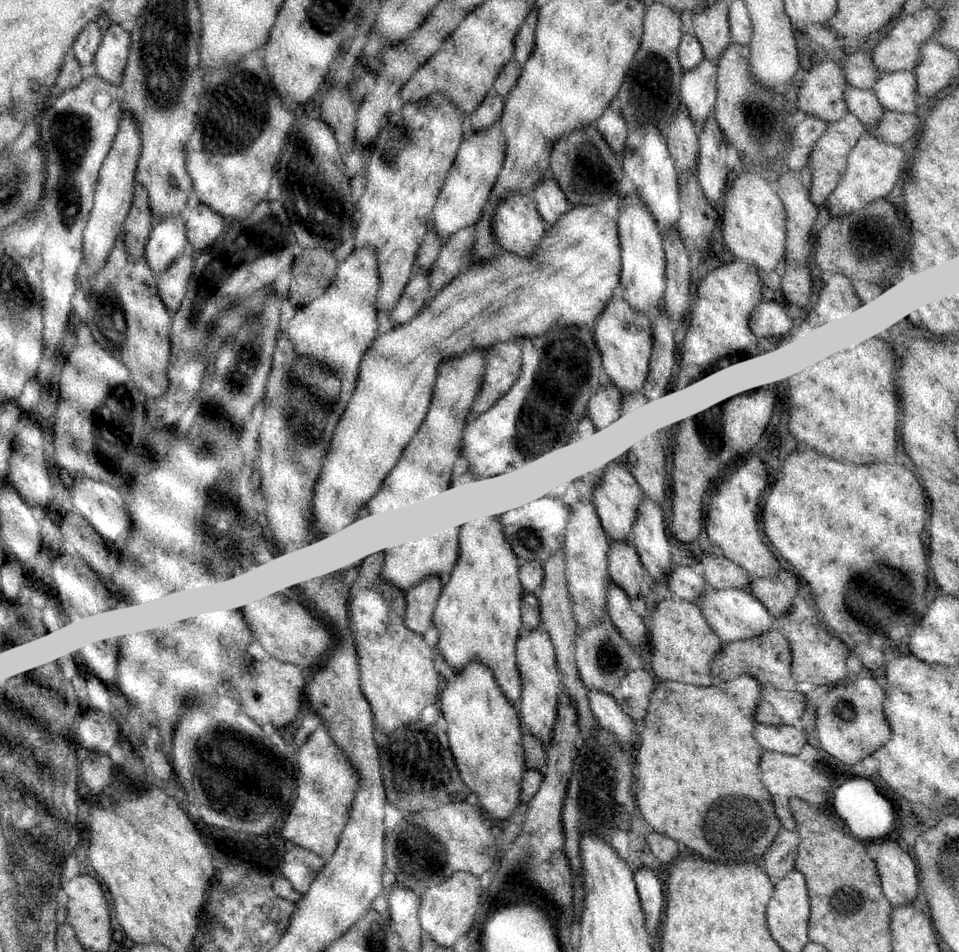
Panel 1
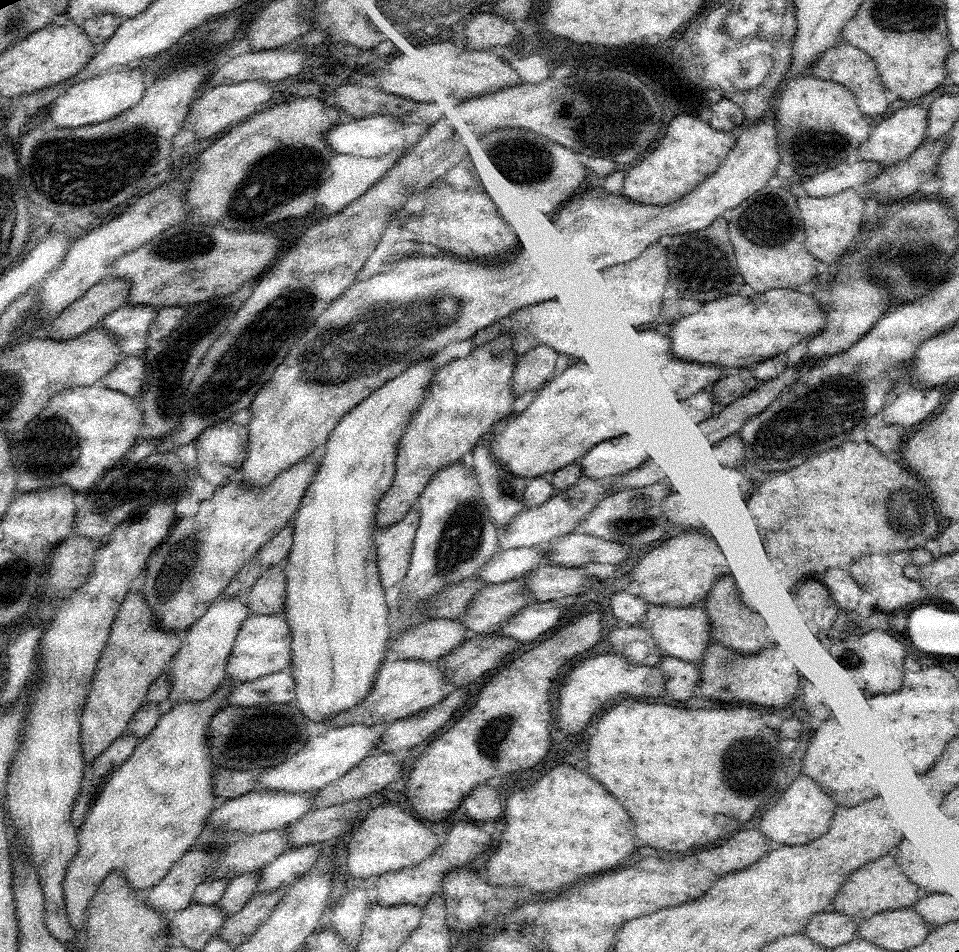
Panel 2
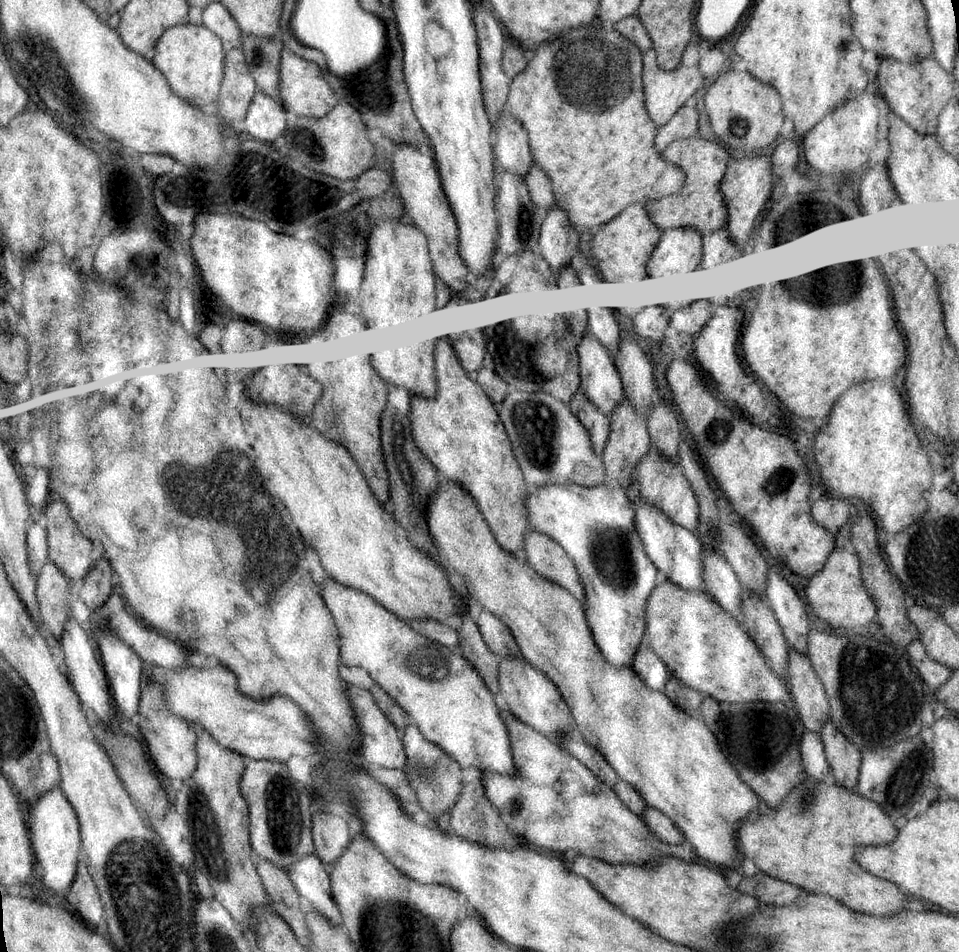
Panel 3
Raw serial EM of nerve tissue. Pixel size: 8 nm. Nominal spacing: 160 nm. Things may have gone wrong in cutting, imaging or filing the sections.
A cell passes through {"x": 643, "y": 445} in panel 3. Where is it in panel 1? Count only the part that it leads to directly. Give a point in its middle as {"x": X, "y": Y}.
{"x": 605, "y": 406}

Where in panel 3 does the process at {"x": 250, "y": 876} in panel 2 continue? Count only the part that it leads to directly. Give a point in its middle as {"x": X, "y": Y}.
{"x": 808, "y": 690}

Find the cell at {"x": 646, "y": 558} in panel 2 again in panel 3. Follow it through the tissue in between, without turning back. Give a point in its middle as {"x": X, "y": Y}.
{"x": 622, "y": 247}

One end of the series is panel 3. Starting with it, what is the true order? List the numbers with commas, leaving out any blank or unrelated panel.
3, 1, 2

